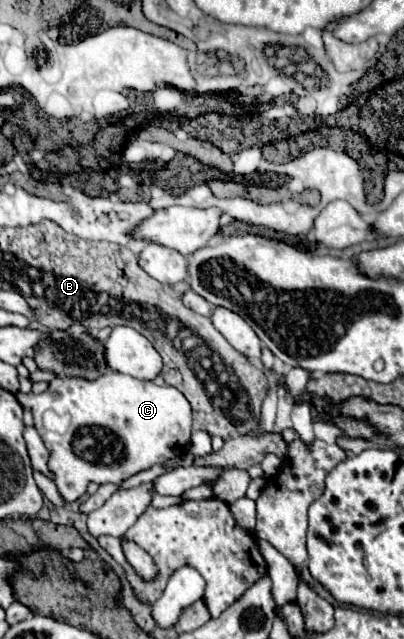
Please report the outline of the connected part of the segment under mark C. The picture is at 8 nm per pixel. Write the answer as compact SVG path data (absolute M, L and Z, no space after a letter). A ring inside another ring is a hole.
M106 371L96 381L56 377L42 395L16 393L16 397L34 413L34 427L50 451L48 467L66 503L80 499L92 481L118 485L138 471L182 457L190 445L190 403L170 385L158 387Z

